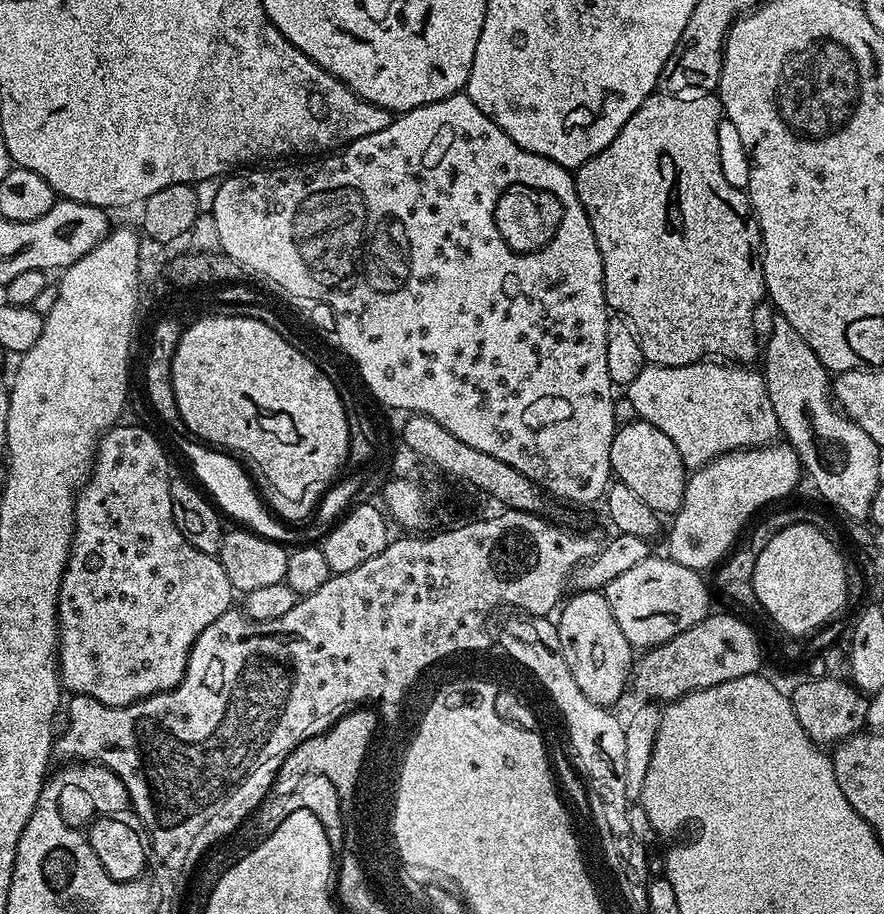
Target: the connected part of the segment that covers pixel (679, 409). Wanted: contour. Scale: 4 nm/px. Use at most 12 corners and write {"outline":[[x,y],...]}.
{"outline":[[699,360],[626,385],[695,470],[781,435],[759,371]]}

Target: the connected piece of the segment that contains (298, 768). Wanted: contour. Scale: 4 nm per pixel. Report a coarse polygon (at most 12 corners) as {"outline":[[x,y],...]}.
{"outline":[[367,706],[279,761],[284,798],[307,776],[352,796],[378,721]]}

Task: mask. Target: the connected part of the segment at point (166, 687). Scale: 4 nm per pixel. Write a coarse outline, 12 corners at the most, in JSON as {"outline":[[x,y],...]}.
{"outline":[[117,423],[60,583],[69,693],[182,682],[233,607],[174,522],[168,456]]}

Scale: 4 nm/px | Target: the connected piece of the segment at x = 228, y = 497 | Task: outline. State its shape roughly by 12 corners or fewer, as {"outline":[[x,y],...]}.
{"outline":[[192,442],[195,483],[225,517],[257,536],[301,543],[269,514],[253,477],[224,450]]}

